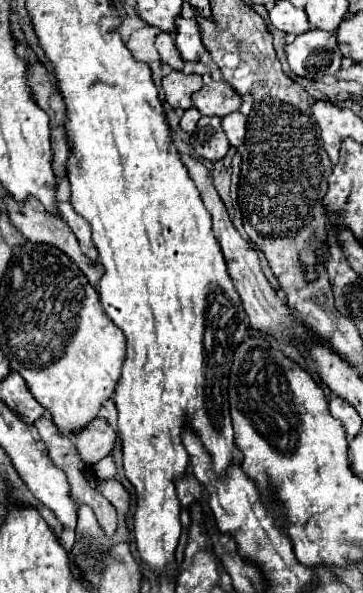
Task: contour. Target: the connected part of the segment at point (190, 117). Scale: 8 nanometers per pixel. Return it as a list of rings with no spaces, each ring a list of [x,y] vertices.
[[[195,107],[187,109],[187,111],[183,113],[183,117],[181,117],[181,129],[183,129],[185,133],[189,133],[189,135],[191,135],[191,133],[195,131],[195,125],[197,125],[199,117],[201,117],[201,113],[199,113]]]

